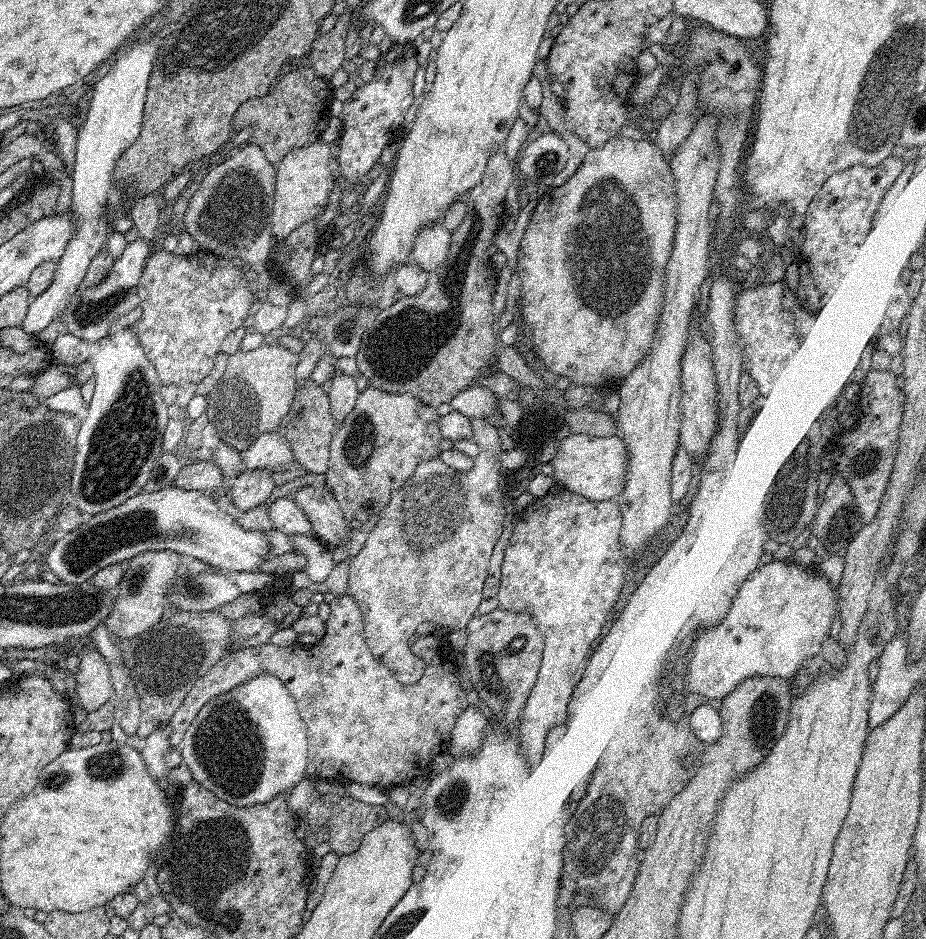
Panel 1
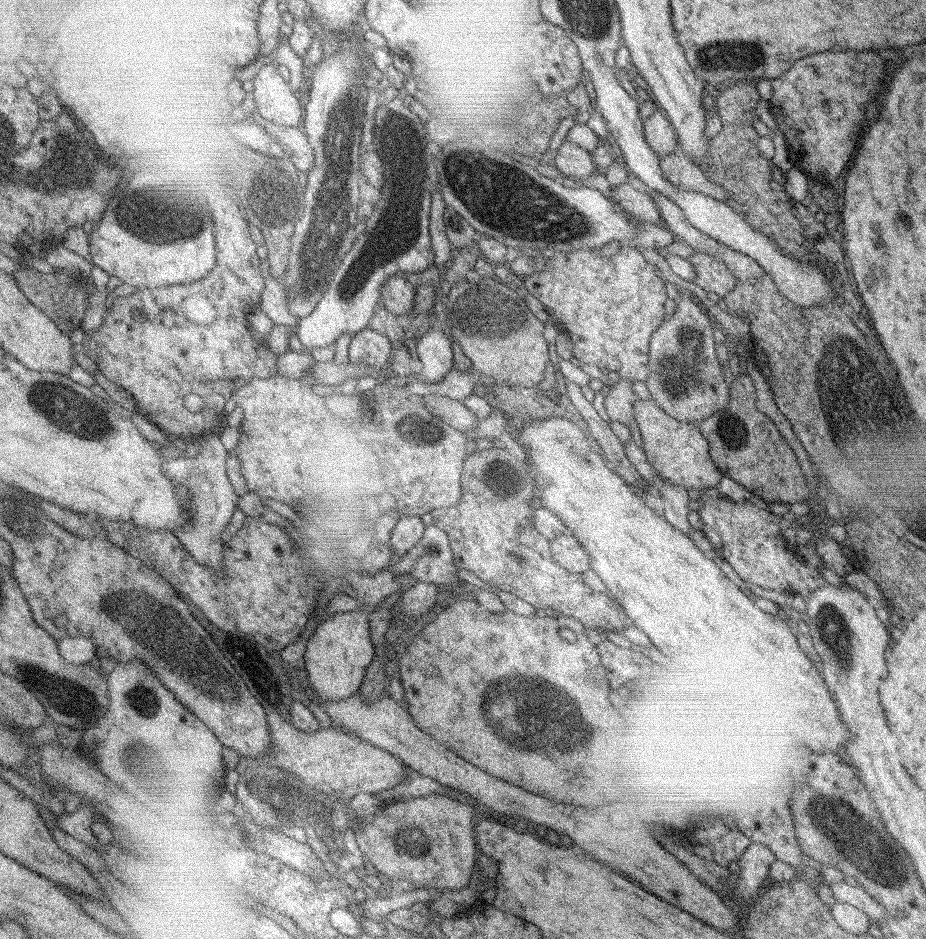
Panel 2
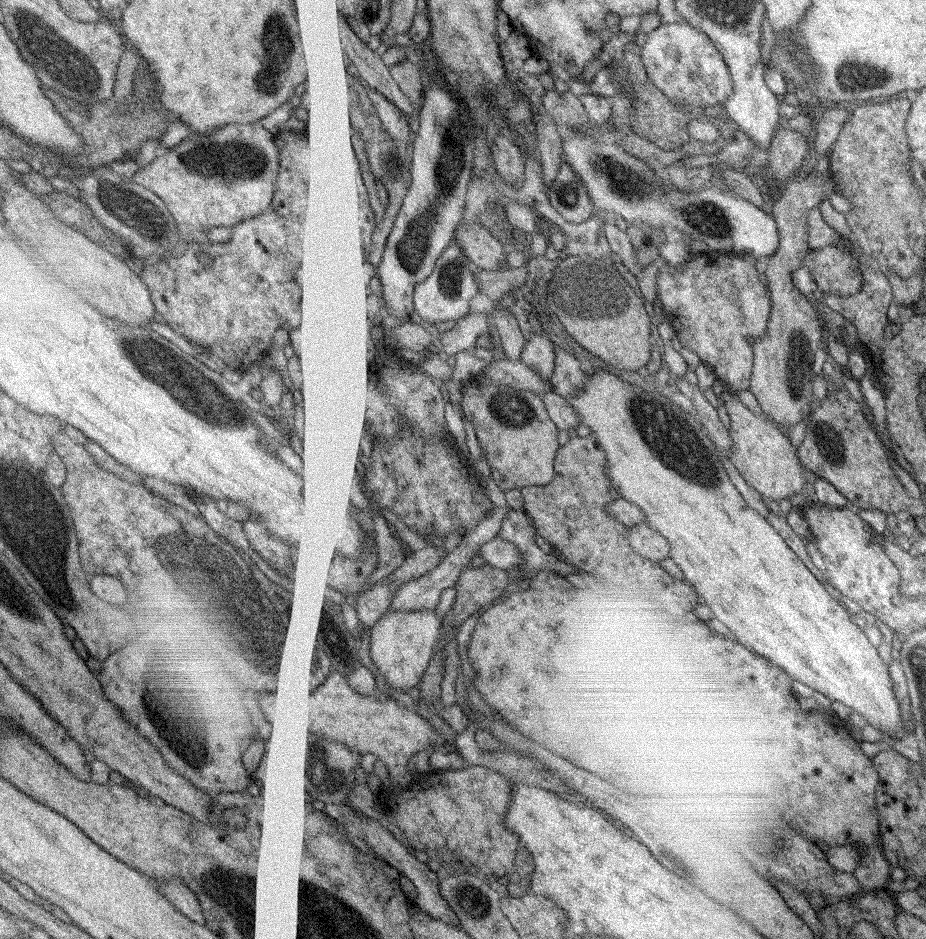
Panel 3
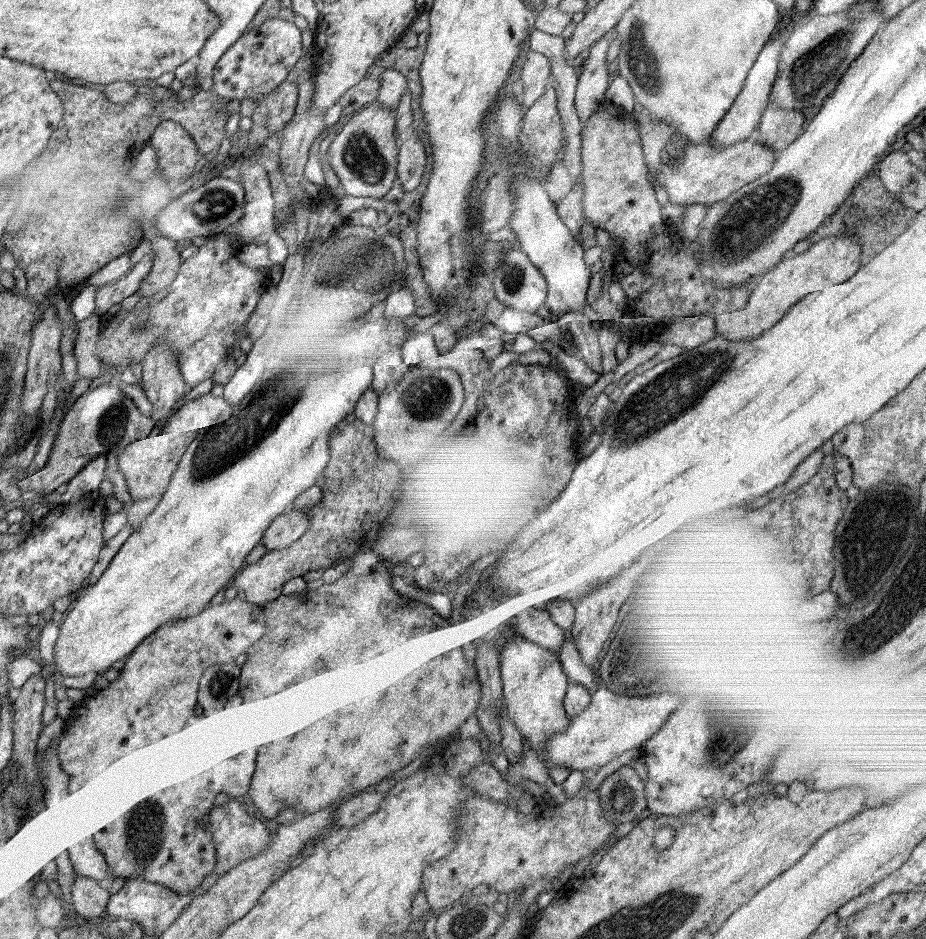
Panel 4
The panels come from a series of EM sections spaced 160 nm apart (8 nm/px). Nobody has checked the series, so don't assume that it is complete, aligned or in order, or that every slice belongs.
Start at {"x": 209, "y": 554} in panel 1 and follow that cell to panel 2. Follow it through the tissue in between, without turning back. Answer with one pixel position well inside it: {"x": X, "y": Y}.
{"x": 397, "y": 239}

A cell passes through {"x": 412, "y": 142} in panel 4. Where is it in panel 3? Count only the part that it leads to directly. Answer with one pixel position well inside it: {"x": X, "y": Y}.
{"x": 508, "y": 159}

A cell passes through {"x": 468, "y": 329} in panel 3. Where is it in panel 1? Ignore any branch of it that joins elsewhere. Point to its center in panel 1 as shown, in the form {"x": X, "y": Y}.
{"x": 286, "y": 515}

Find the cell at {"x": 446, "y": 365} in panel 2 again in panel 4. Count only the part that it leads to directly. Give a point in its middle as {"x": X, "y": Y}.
{"x": 419, "y": 355}

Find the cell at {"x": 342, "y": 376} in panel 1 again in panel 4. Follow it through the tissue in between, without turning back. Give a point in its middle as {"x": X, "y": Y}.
{"x": 467, "y": 361}

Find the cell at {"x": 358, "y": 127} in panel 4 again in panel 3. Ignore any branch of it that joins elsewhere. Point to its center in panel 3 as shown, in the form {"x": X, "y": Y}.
{"x": 569, "y": 196}

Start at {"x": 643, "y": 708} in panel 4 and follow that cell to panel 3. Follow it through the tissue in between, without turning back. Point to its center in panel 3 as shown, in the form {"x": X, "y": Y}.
{"x": 376, "y": 725}

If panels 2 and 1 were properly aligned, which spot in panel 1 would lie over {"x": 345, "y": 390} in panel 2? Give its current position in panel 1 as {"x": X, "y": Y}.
{"x": 352, "y": 531}

